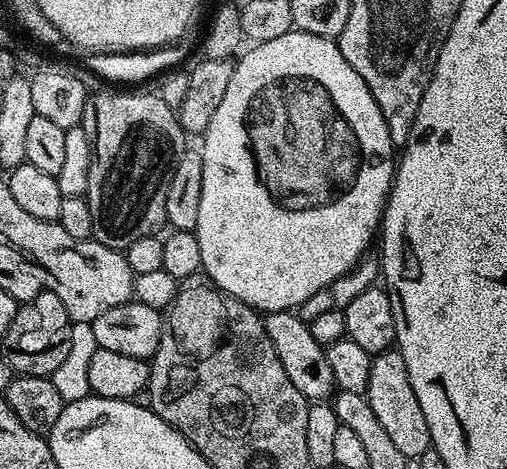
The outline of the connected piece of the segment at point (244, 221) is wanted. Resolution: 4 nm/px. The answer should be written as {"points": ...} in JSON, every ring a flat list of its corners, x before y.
{"points":[[292,29,281,37,249,48,249,52,246,50,233,63,227,94,223,96,219,109,215,109,211,125,207,125,203,136,205,144,199,147,203,157,203,197,199,201,199,221,195,234,199,249,203,252,201,271,209,274,208,282,212,286,226,291,258,313,293,311,301,308,307,297,319,293,319,289,327,289,331,281,346,275,368,252,365,250,372,239,374,242,381,226,381,216,385,214,385,205,389,202,389,188,393,185,395,174,395,145,391,141,391,133,387,133,387,121,371,89,367,89,363,77,351,69,347,57,343,57,334,40]]}

